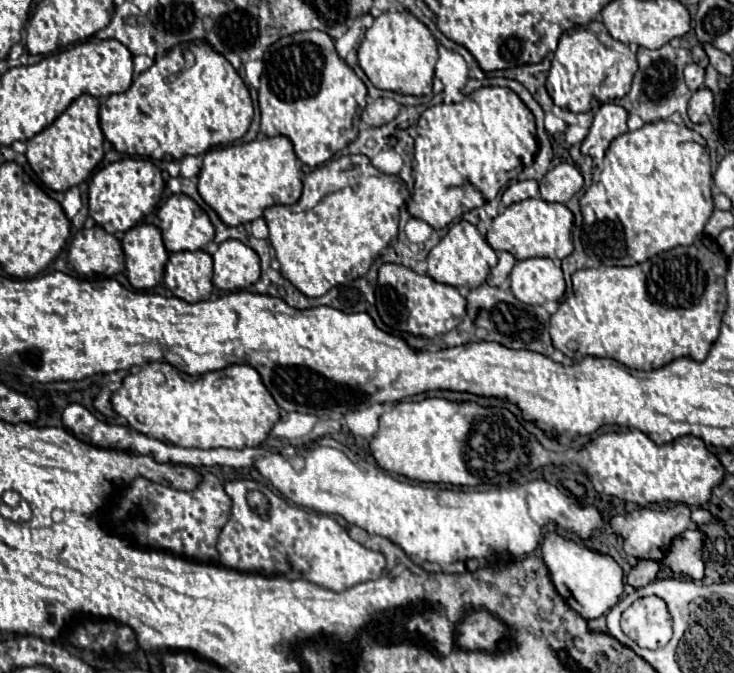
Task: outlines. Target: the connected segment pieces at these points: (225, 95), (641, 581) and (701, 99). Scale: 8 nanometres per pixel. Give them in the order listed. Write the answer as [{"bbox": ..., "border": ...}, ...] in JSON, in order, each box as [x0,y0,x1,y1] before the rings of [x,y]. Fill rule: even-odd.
[{"bbox":[100,41,252,161],"border":[[[190,41],[176,45],[164,57],[156,59],[148,71],[134,79],[128,91],[110,95],[100,107],[100,127],[104,137],[122,155],[152,161],[180,161],[186,155],[204,155],[210,147],[242,139],[250,127],[252,113],[250,93],[234,67],[220,53],[212,51],[206,41]]]},{"bbox":[626,561,660,589],"border":[[[638,561],[638,565],[628,573],[626,581],[634,589],[640,589],[640,587],[646,587],[648,583],[652,583],[656,579],[658,571],[660,571],[660,565],[656,561]]]},{"bbox":[688,89,714,123],"border":[[[700,89],[688,101],[688,117],[692,123],[706,123],[714,111],[714,97],[708,89]]]}]

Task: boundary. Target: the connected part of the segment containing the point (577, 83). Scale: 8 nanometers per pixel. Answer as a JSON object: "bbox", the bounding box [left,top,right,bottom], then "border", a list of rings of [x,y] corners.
{"bbox":[552,21,638,113],"border":[[[600,21],[568,29],[560,37],[558,49],[554,51],[552,67],[562,77],[562,89],[568,97],[568,109],[572,113],[596,111],[596,107],[604,103],[622,99],[632,85],[634,73],[638,71],[636,55],[630,51],[630,47],[616,41]]]}

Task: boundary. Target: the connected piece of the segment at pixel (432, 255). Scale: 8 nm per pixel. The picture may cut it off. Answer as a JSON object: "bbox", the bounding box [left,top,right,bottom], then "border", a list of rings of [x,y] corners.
{"bbox":[428,221,498,289],"border":[[[458,221],[450,227],[448,235],[428,253],[428,275],[434,281],[440,281],[444,285],[476,289],[486,281],[490,269],[496,263],[498,263],[498,255],[486,243],[480,231],[474,225],[470,225],[468,221]]]}

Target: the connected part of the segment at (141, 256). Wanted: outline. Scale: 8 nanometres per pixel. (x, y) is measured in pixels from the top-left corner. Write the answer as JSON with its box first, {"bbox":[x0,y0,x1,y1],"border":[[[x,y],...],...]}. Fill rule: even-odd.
{"bbox":[122,223,168,289],"border":[[[140,223],[124,233],[122,249],[126,255],[128,281],[134,289],[152,289],[164,275],[168,251],[164,249],[160,229]]]}

